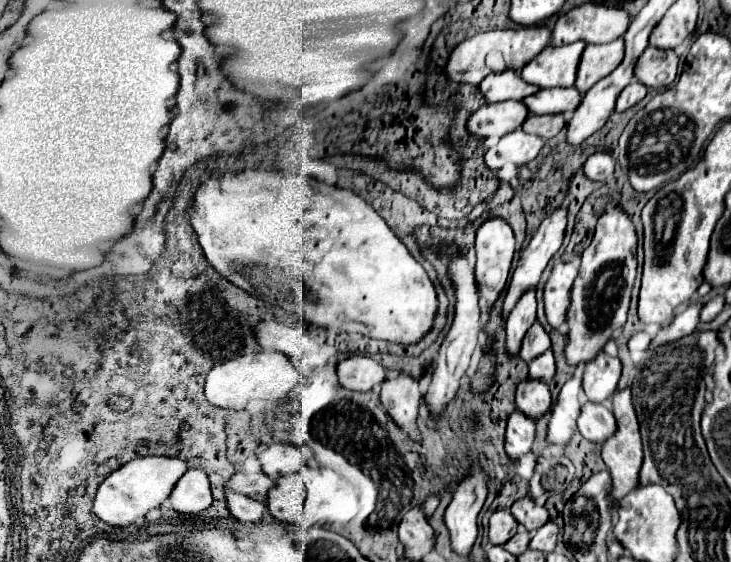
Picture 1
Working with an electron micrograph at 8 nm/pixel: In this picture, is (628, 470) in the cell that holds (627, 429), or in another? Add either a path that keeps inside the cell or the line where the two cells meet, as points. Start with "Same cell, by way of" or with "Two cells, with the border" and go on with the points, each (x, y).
Same cell, by way of (625, 450)

